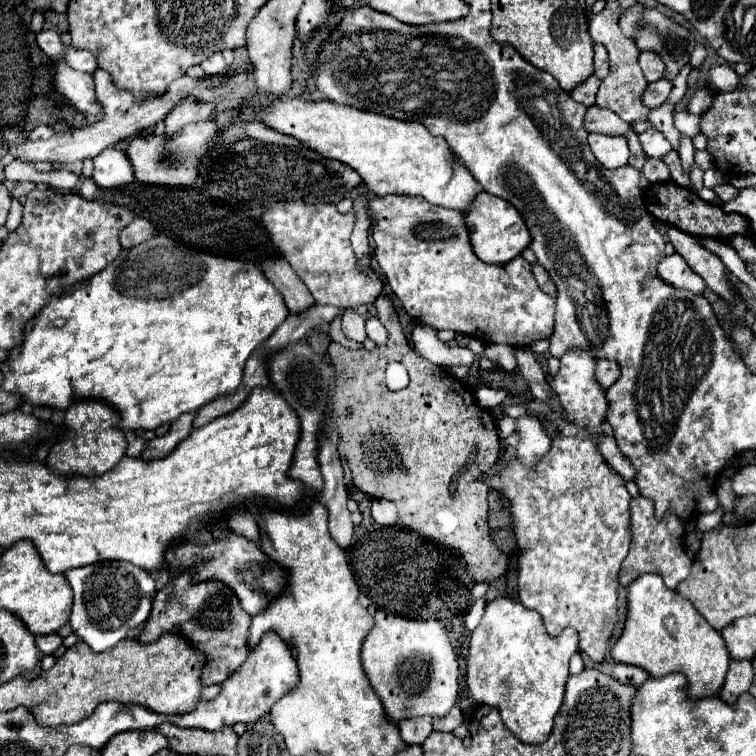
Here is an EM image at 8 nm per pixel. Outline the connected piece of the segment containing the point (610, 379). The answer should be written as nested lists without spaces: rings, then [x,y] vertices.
[[[597,360],[595,366],[595,380],[601,388],[609,388],[619,376],[619,368],[617,364],[613,364],[611,360]]]

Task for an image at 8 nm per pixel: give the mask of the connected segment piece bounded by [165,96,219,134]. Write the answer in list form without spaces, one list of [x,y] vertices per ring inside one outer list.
[[[187,96],[165,118],[165,124],[167,124],[165,134],[173,134],[173,132],[177,132],[179,128],[183,128],[189,122],[213,120],[217,108],[219,108],[219,104],[213,102],[213,100],[197,100],[193,96]]]

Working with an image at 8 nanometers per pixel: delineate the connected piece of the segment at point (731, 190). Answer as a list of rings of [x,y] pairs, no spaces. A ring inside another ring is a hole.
[[[721,184],[721,186],[715,188],[715,192],[717,192],[721,202],[729,202],[729,200],[733,200],[739,194],[739,190],[735,186],[731,186],[731,184]]]

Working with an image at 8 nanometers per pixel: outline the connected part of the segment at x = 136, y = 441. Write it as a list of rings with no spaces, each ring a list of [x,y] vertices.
[[[129,434],[129,436],[127,436],[127,442],[129,442],[127,454],[129,454],[129,456],[141,456],[141,452],[143,452],[143,448],[145,448],[145,440],[143,440],[143,438],[135,438],[135,434]]]

